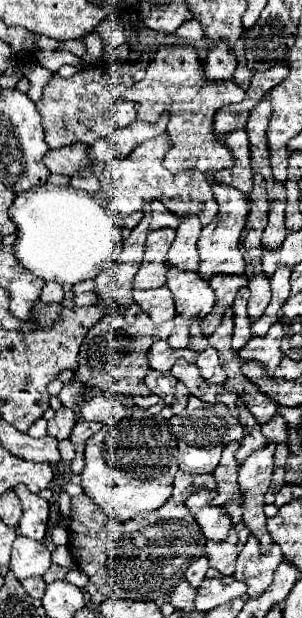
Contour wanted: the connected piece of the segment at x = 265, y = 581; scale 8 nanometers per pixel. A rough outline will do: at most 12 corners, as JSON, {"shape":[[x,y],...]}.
{"shape":[[251,535],[235,561],[235,579],[247,583],[247,599],[271,585],[281,551],[259,555]]}

